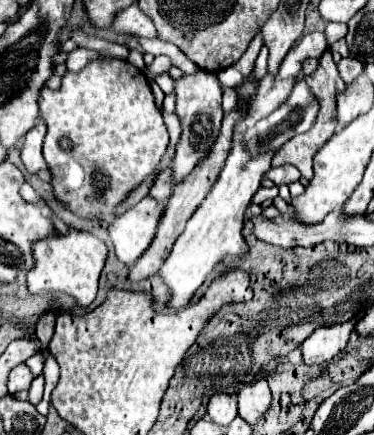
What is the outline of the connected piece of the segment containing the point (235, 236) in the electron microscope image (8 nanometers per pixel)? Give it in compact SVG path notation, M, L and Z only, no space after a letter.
M240 141L234 143L216 185L212 187L212 191L208 193L204 203L196 209L196 213L190 217L190 221L186 223L184 233L176 239L172 253L168 255L166 263L162 265L162 269L158 273L172 289L172 299L170 299L168 307L174 307L174 309L186 307L188 301L192 299L194 291L204 283L206 275L216 267L216 263L224 255L228 255L228 253L244 255L248 251L248 245L242 237L244 213L250 205L252 195L258 191L264 173L270 169L272 155L274 155L274 151L260 153L254 157L248 153L248 149Z

